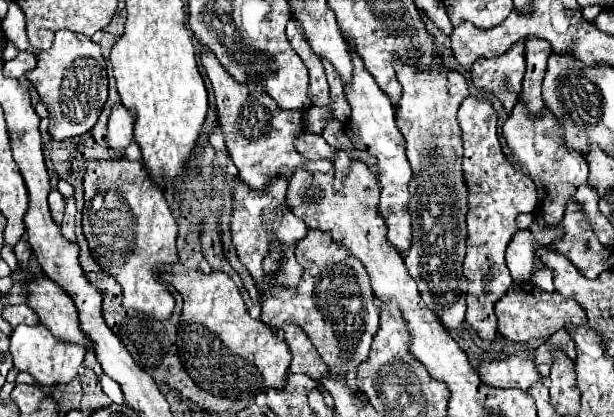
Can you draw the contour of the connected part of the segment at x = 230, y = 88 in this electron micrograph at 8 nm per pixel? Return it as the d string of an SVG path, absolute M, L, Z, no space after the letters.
M203 47L201 51L201 63L207 71L207 77L213 83L215 89L215 99L217 99L217 113L221 117L223 133L225 133L225 143L229 149L229 155L239 169L241 181L245 181L251 189L259 191L265 189L267 183L277 175L285 175L291 179L293 171L301 165L305 165L311 173L321 171L327 173L333 163L327 159L321 159L317 163L309 163L307 159L301 159L301 155L295 151L295 137L303 129L303 113L299 111L285 111L273 99L265 93L259 81L255 83L237 83L217 61L217 57Z

